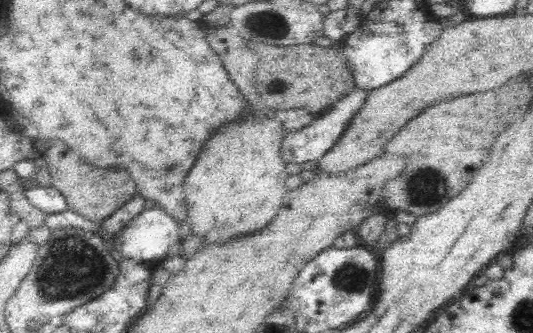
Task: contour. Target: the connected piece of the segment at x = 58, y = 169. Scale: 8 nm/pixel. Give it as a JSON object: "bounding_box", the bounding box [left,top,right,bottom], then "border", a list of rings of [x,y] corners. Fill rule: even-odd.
{"bounding_box":[41,143,137,221],"border":[[[51,143],[41,155],[50,173],[50,187],[57,189],[67,200],[69,210],[91,221],[103,221],[123,203],[127,203],[137,191],[135,183],[125,169],[101,169],[85,163],[77,151],[61,143]],[[121,179],[121,183],[117,181]]]}

